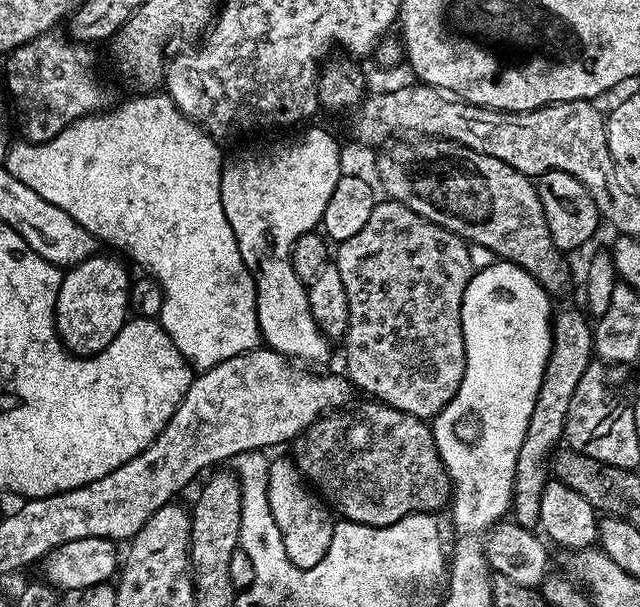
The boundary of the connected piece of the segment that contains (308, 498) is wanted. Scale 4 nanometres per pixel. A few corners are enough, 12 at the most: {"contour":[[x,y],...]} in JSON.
{"contour":[[292,457],[269,462],[270,513],[299,569],[332,551],[332,511]]}

